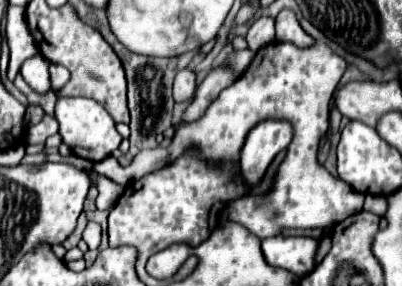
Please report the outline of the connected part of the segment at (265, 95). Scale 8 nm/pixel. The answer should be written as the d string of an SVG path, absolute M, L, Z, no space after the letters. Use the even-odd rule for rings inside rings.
M320 40L308 48L298 48L292 42L270 42L256 52L248 70L234 84L220 92L220 96L210 104L198 122L182 124L178 128L176 136L166 148L156 146L142 150L126 168L110 156L102 162L96 162L94 170L118 182L120 186L126 186L132 180L140 180L142 176L168 166L186 152L198 152L206 162L222 166L226 152L240 152L242 140L246 140L248 132L258 122L280 118L292 124L294 134L288 146L288 154L280 164L274 190L264 198L246 196L230 202L230 220L240 222L258 238L276 236L282 228L326 230L360 212L364 204L364 194L354 192L346 182L340 182L340 178L332 176L318 162L318 142L320 136L328 130L328 104L346 66L346 60Z

